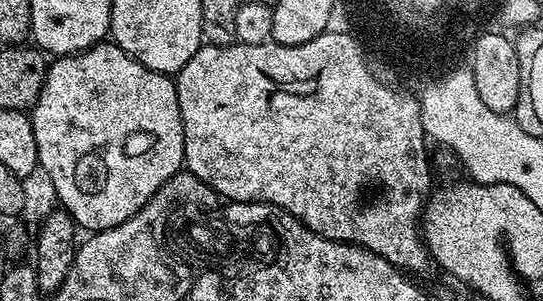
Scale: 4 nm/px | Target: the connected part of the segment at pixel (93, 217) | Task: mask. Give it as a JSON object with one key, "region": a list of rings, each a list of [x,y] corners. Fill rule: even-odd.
{"region":[[[113,41],[98,43],[95,47],[90,47],[88,51],[82,51],[76,55],[58,56],[48,66],[45,85],[37,97],[35,106],[30,108],[29,114],[33,125],[33,137],[37,137],[39,167],[47,174],[47,179],[51,182],[56,197],[59,198],[58,206],[70,213],[76,228],[83,230],[84,227],[84,232],[94,233],[113,229],[117,225],[121,225],[121,221],[129,221],[129,217],[133,217],[133,213],[140,211],[155,196],[157,189],[161,189],[161,185],[165,185],[165,181],[169,181],[184,170],[185,133],[181,125],[181,105],[177,105],[177,89],[174,78],[150,71],[148,67],[141,65],[133,57],[129,57],[129,53],[122,51]]]}

